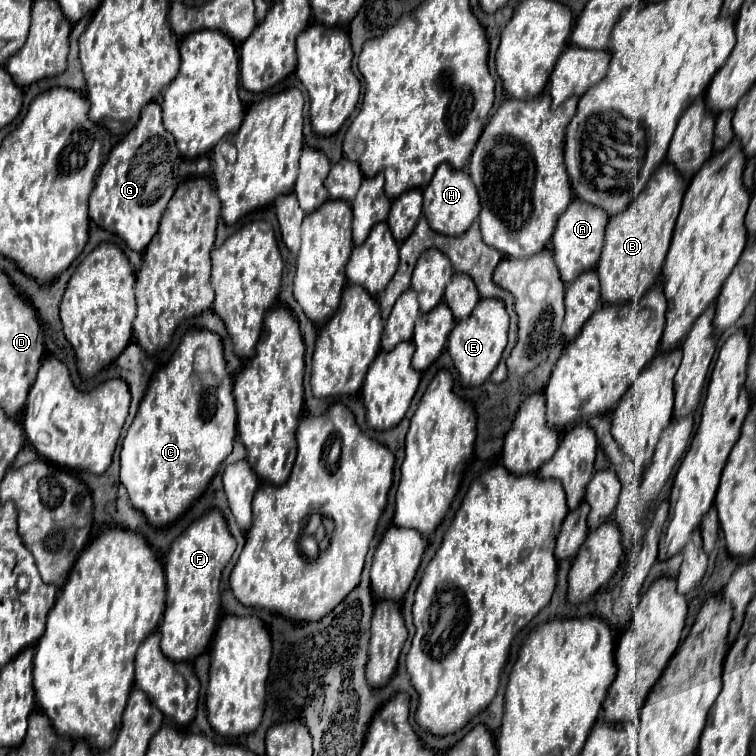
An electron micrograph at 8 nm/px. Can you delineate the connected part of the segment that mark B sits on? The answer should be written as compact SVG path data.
M662 164L656 174L652 174L646 188L632 200L632 204L608 220L604 250L596 264L600 296L604 302L616 304L640 300L640 296L644 296L656 282L672 240L684 192L686 184L682 176L670 164Z

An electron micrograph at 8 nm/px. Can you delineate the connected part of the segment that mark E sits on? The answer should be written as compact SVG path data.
M480 300L476 312L472 312L468 320L456 322L448 338L448 354L452 356L452 362L464 386L480 386L486 382L486 378L500 362L500 356L506 348L506 336L508 336L508 314L504 304L500 304L500 300Z

